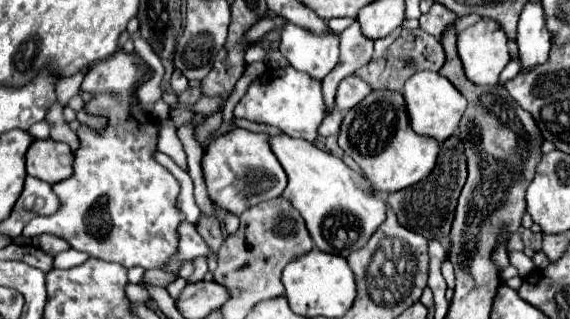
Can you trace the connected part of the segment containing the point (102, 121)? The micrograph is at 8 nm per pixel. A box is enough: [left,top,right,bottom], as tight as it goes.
[76,110,106,132]

